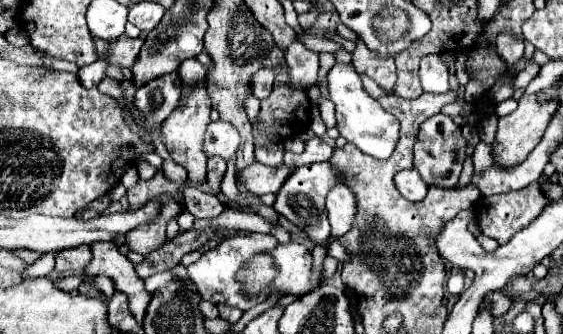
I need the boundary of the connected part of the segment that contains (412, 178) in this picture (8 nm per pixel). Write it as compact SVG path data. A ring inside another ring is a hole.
M414 169L408 171L400 171L394 179L398 191L408 199L408 201L422 201L428 193L428 185L420 179L420 175L416 175Z

